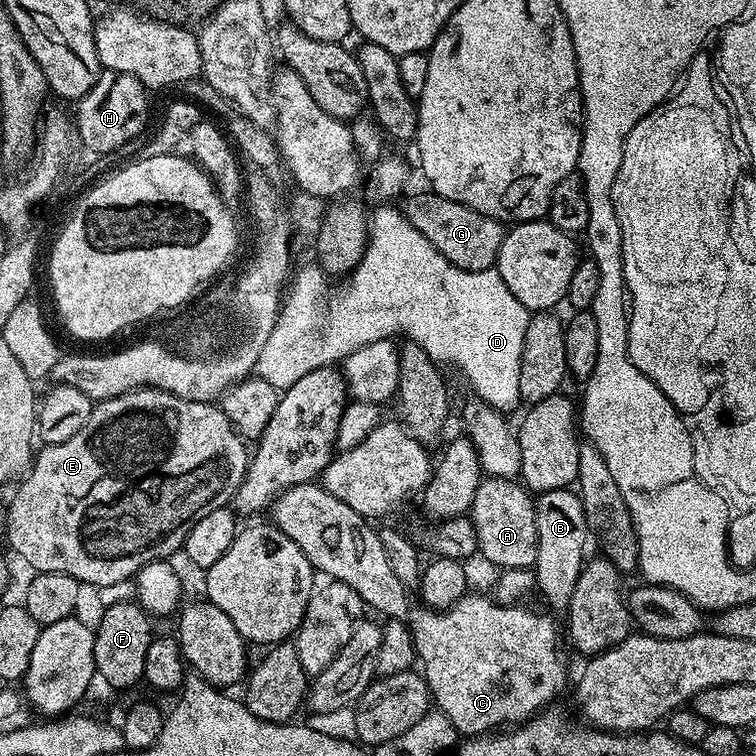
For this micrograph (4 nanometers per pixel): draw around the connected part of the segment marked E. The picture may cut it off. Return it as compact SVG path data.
M157 388L139 389L140 405L136 408L136 396L132 394L118 394L109 400L101 400L93 407L88 424L69 438L67 442L44 444L35 453L34 459L26 473L19 481L20 489L12 496L8 504L8 544L32 567L36 572L57 572L72 576L81 585L92 584L93 589L114 586L124 581L131 581L140 568L156 560L164 560L164 552L179 553L184 546L185 538L210 514L210 510L229 507L235 501L236 491L240 489L244 476L248 473L250 448L247 448L245 437L241 436L226 414L215 403L203 404L190 402L186 398L178 398L166 390Z

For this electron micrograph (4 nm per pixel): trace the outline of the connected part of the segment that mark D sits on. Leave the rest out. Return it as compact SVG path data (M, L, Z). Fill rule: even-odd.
M384 202L376 206L376 209L374 207L371 209L368 247L364 250L364 257L360 259L359 264L351 273L350 279L352 281L349 284L344 284L341 288L336 288L332 293L328 293L328 284L324 281L326 273L319 263L304 264L297 272L295 269L280 306L278 322L274 322L274 330L270 333L270 338L266 338L266 346L262 346L262 350L258 354L255 375L259 379L270 382L270 386L283 390L294 386L294 382L298 382L298 378L306 378L306 374L310 374L314 370L339 365L347 356L354 354L354 350L362 350L362 346L370 346L370 342L394 338L398 332L401 332L401 337L422 346L422 350L426 350L426 354L430 354L430 358L435 360L437 364L441 366L453 364L468 379L469 386L476 391L473 392L475 399L481 400L484 404L489 404L498 412L511 414L516 407L521 407L522 404L518 388L518 374L522 370L522 346L526 342L526 326L530 315L528 308L522 306L522 302L518 302L518 298L514 298L514 294L510 294L510 290L506 290L506 282L502 282L502 278L496 273L495 267L487 268L481 272L471 272L454 266L454 262L450 262L442 253L434 250L434 246L430 246L430 241L422 233L414 230L414 226L408 221L408 217L404 215L399 207L392 207L396 206Z

